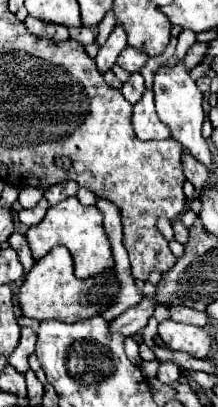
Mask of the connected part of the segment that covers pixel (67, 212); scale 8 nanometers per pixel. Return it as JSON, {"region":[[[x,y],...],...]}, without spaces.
{"region":[[[68,197],[62,203],[50,207],[46,217],[38,225],[28,227],[26,239],[28,239],[34,261],[46,257],[56,245],[68,247],[70,255],[74,259],[76,277],[80,277],[80,279],[86,279],[90,275],[96,275],[96,273],[102,273],[102,271],[114,267],[110,243],[102,229],[102,213],[96,207],[80,205],[76,197]]]}

